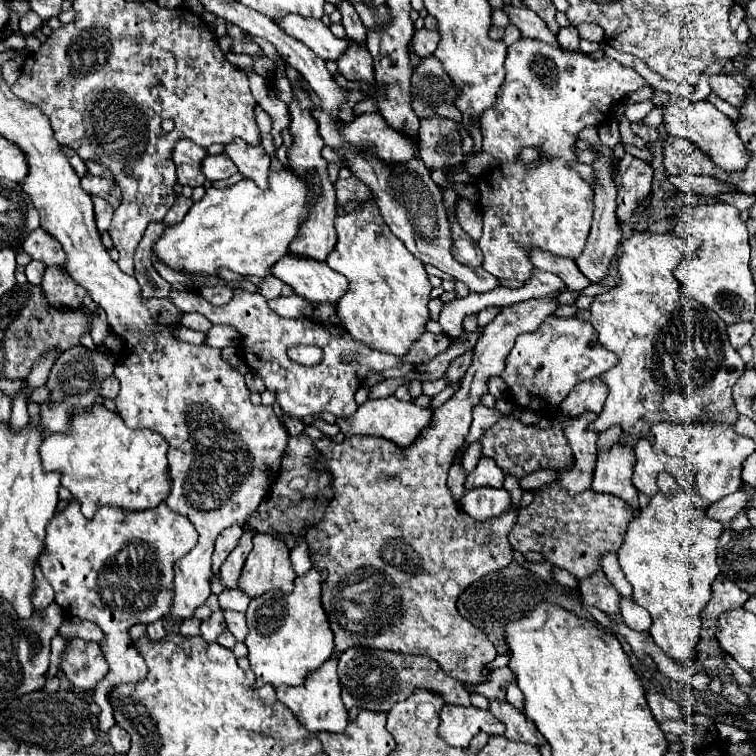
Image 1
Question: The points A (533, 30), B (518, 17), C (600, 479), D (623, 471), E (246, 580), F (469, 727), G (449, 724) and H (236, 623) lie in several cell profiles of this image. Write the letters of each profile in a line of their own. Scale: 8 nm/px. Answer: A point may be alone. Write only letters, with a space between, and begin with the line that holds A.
A B
C D
E
F G
H

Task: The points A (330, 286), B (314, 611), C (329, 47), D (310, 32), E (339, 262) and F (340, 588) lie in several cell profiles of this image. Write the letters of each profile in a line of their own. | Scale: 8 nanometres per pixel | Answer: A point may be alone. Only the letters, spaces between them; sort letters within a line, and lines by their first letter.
A
B
C D
E
F

